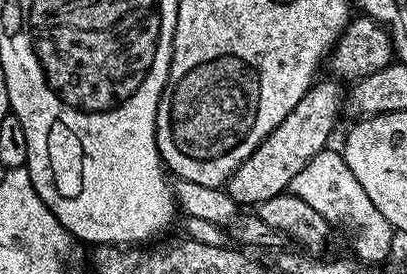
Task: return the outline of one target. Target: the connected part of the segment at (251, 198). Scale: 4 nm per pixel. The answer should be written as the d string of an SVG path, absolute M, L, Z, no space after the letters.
M316 81L297 108L293 108L293 112L289 112L289 116L285 116L285 120L281 120L281 124L273 128L264 142L239 165L237 172L233 172L225 189L240 207L255 208L259 203L284 193L290 187L293 176L297 176L297 172L301 172L313 156L328 149L330 142L327 141L339 122L339 113L342 115L345 110L344 87L339 87L342 85L338 81L330 81Z

